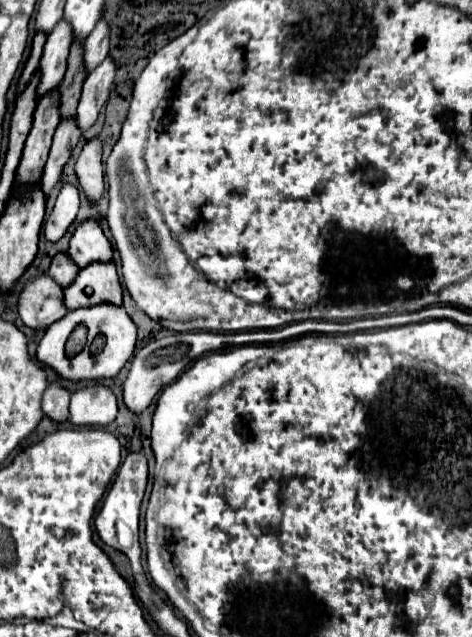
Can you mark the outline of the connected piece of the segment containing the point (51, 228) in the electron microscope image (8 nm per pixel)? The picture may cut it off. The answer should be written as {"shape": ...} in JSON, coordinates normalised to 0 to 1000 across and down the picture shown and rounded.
{"shape":[[[138,286],[125,298],[108,342],[100,342],[95,349],[95,374],[108,380],[125,377],[159,345],[163,330],[167,330],[167,295],[155,292],[150,286]]]}

